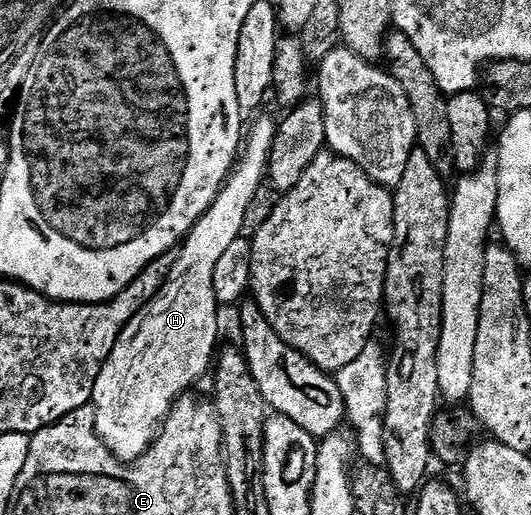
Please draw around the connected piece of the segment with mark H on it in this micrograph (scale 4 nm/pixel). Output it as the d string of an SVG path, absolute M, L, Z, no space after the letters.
M262 116L258 117L260 120L252 130L250 127L241 157L231 169L231 175L223 183L217 198L182 241L167 283L159 291L159 295L150 300L143 311L132 318L129 326L125 326L121 338L117 338L117 346L113 346L113 354L109 354L97 378L97 386L91 395L95 409L95 433L119 460L130 462L142 458L155 443L176 402L182 396L188 395L194 389L191 387L206 372L208 375L212 367L213 357L217 352L215 343L220 343L221 340L217 328L220 303L213 294L213 272L217 270L221 254L225 254L225 250L229 250L229 246L233 246L233 242L237 242L243 236L243 223L245 214L249 214L249 202L253 202L253 194L257 194L257 190L264 187L267 180L267 163L271 157L277 124L274 119L271 121L269 117Z

